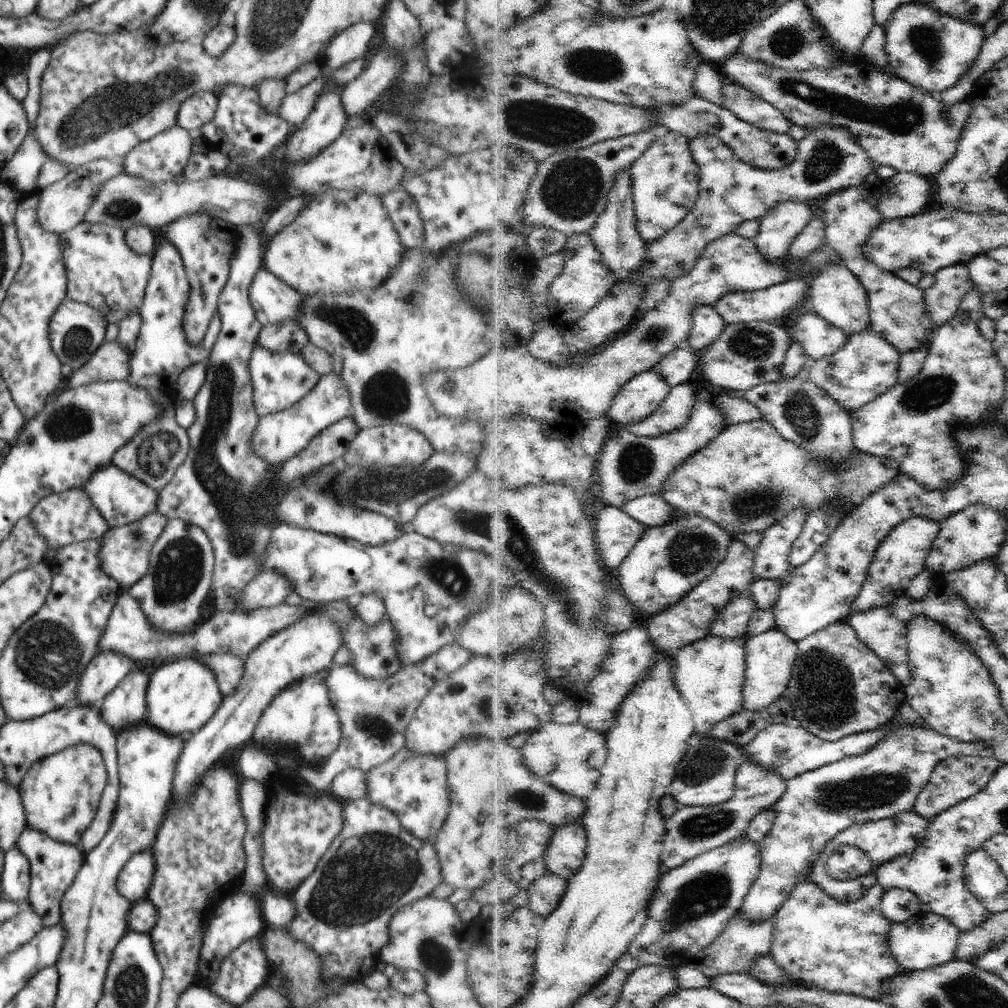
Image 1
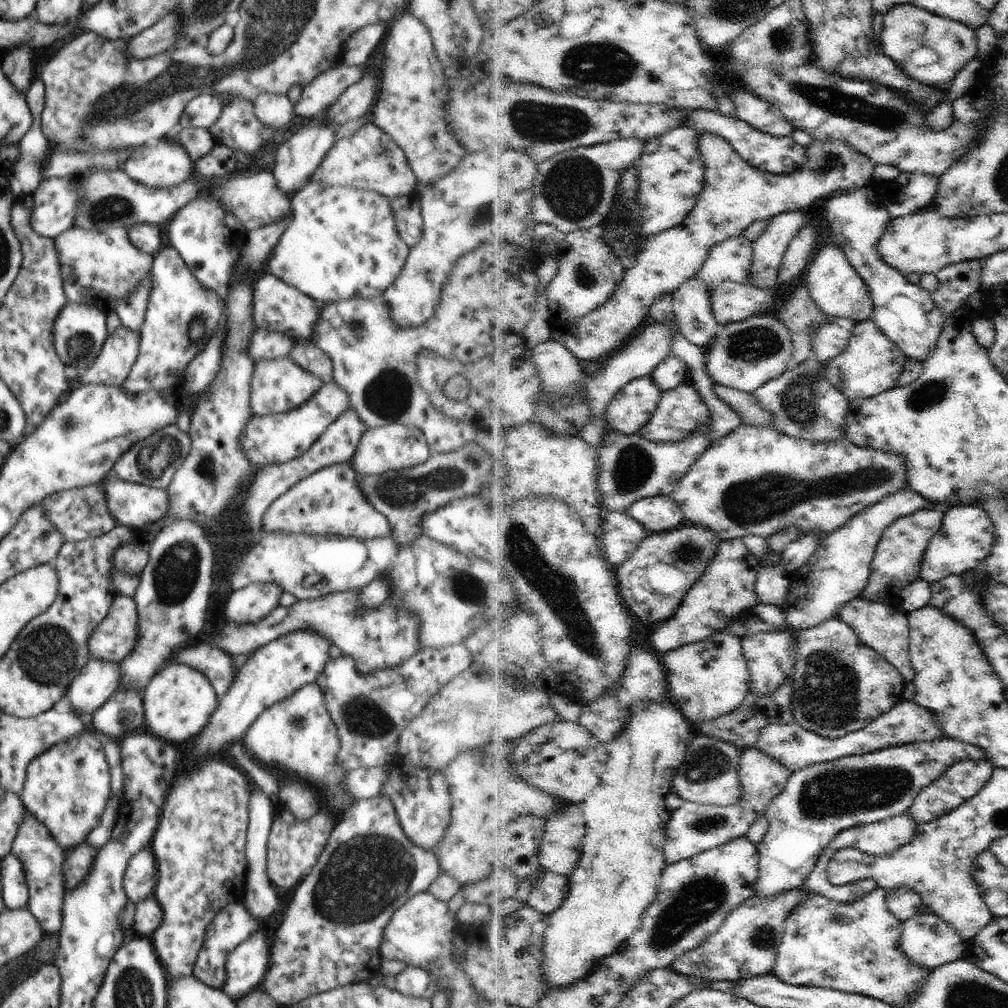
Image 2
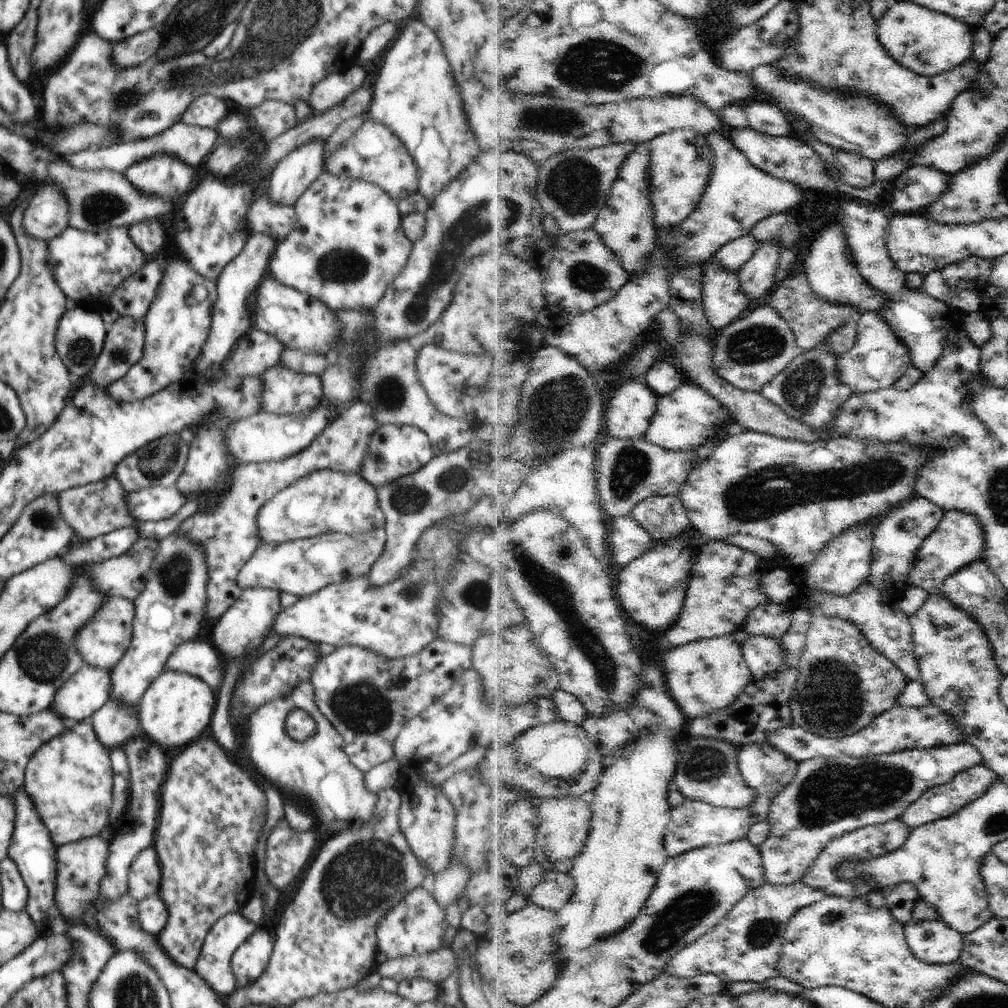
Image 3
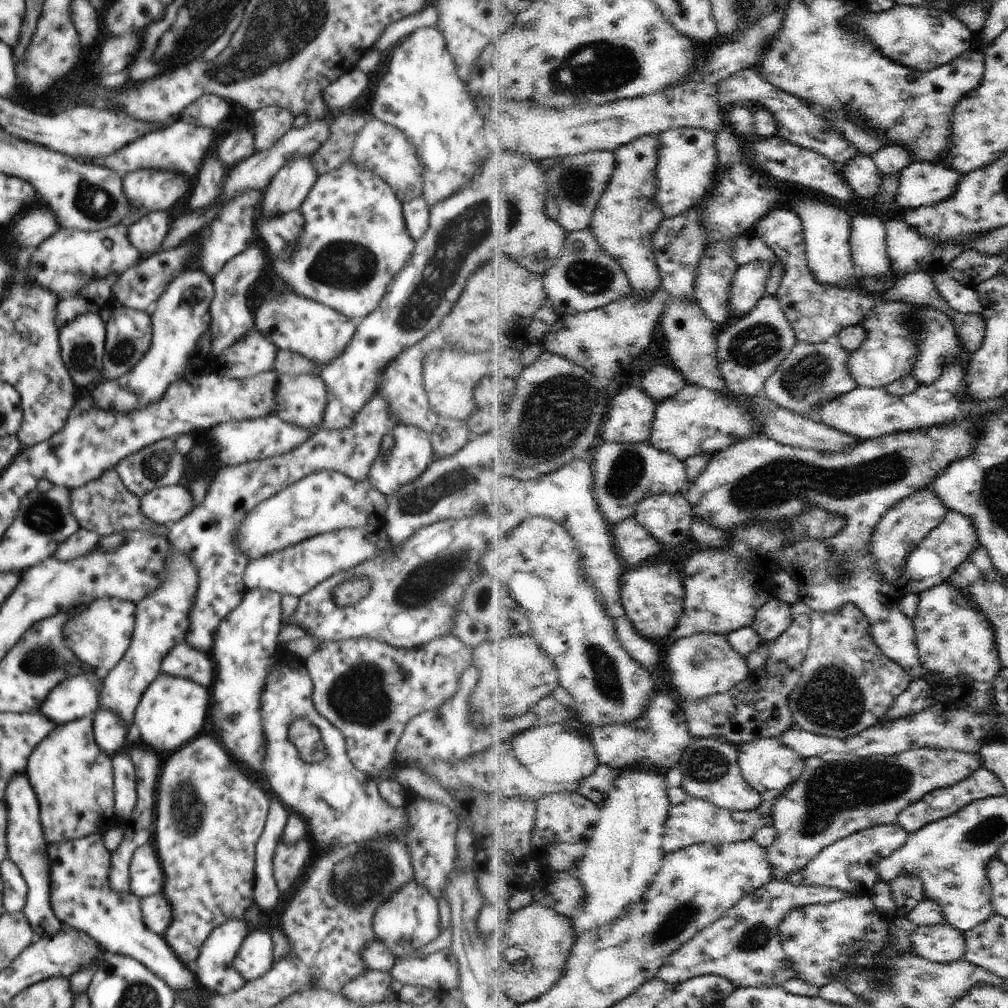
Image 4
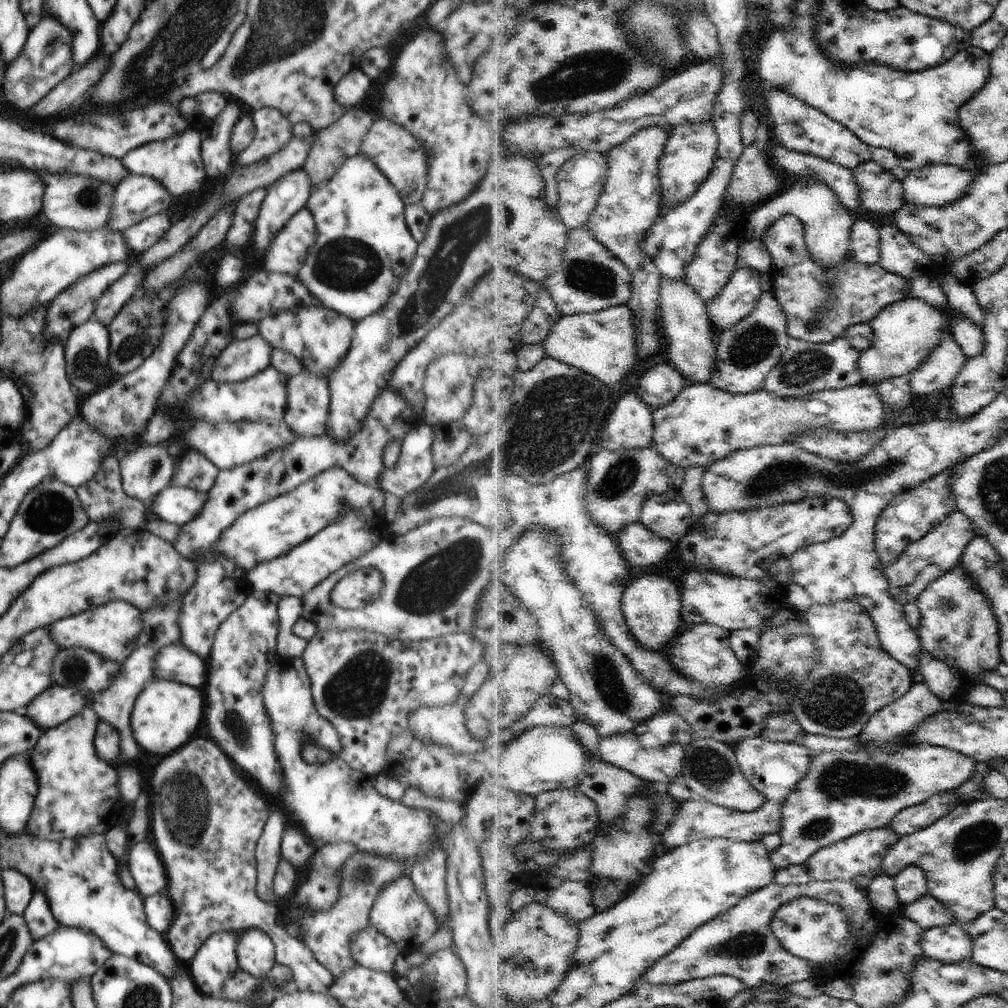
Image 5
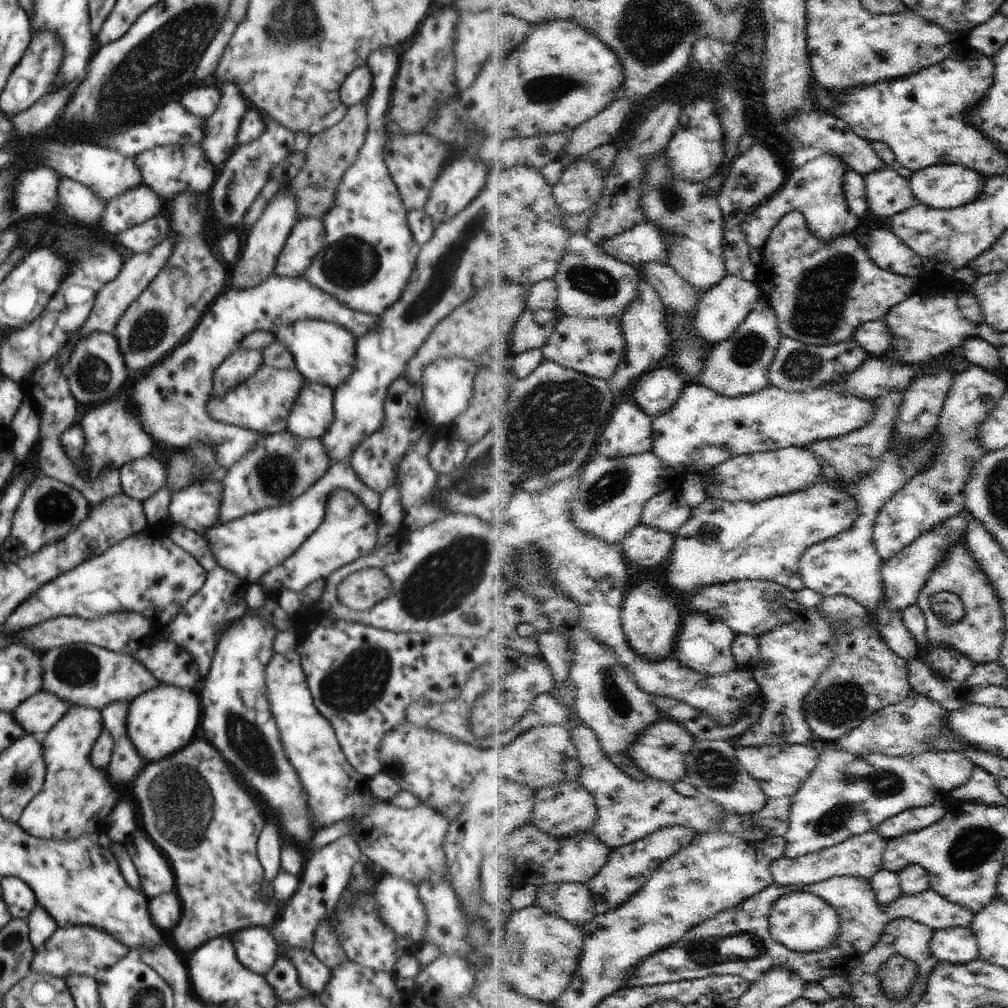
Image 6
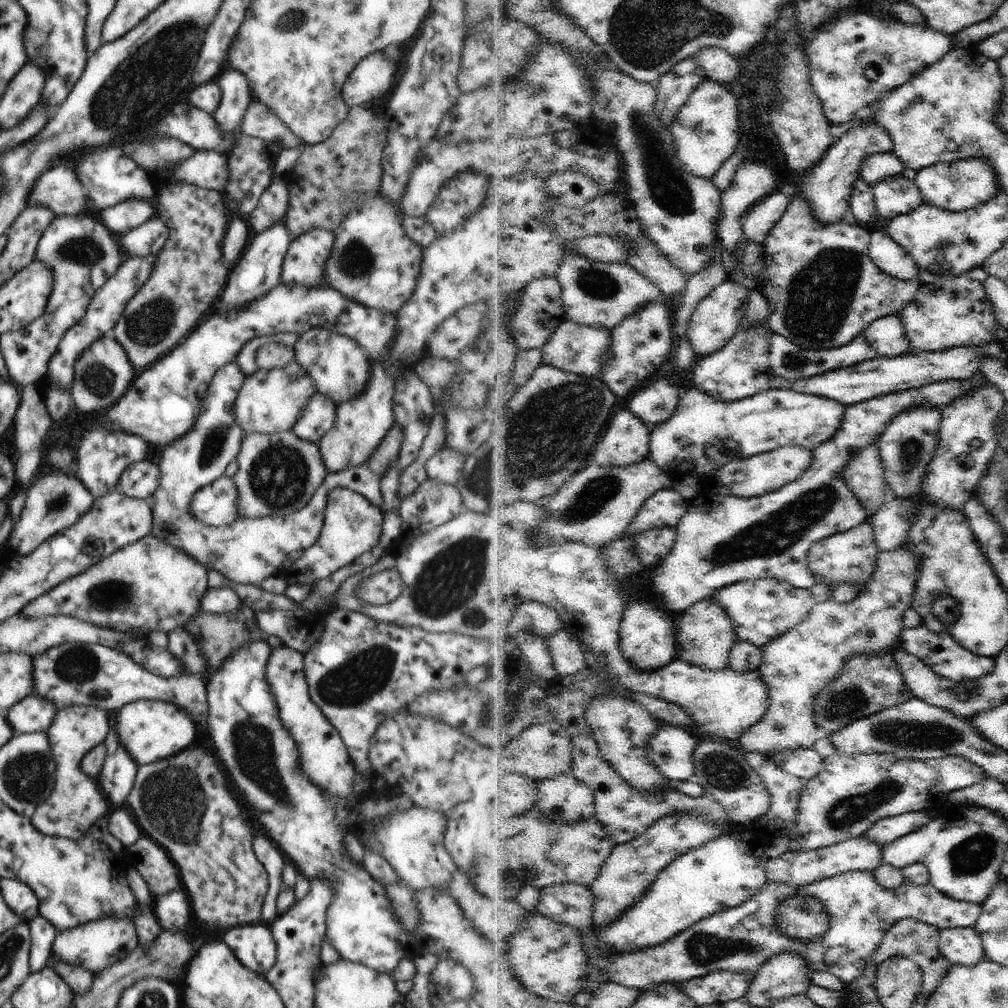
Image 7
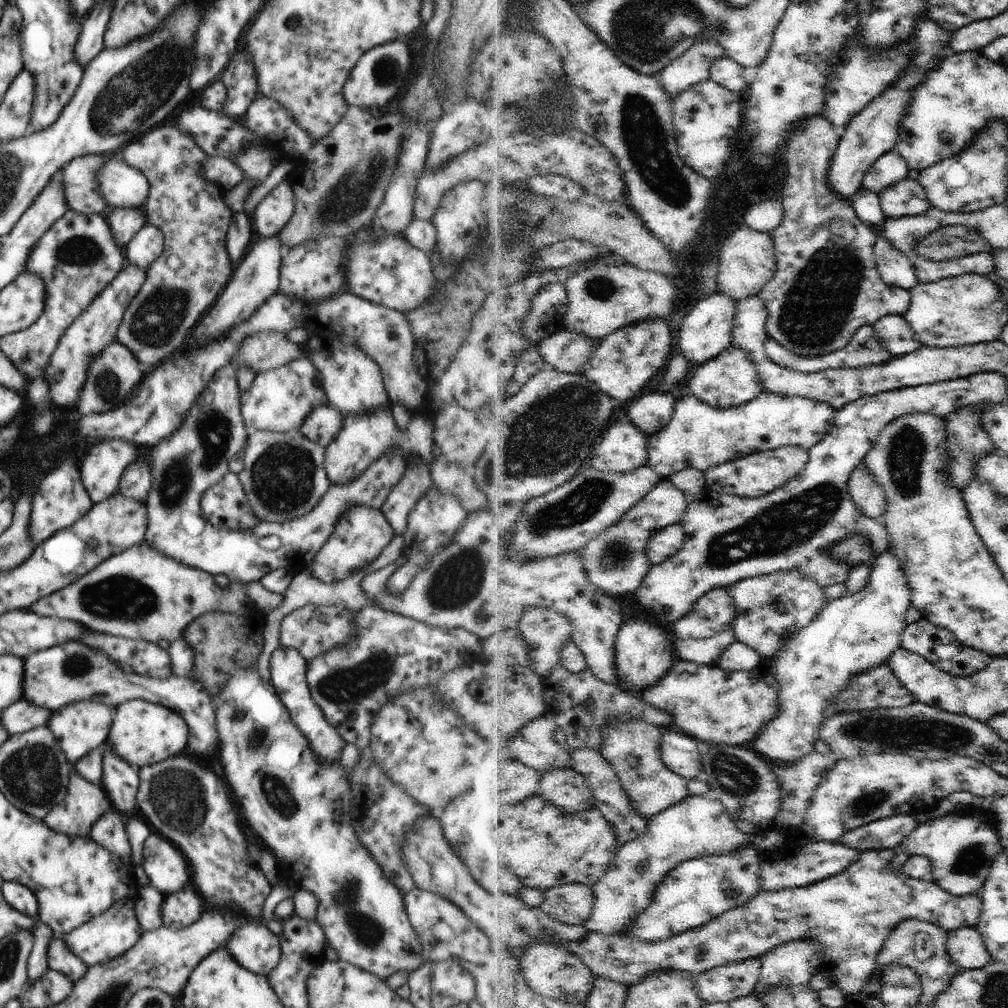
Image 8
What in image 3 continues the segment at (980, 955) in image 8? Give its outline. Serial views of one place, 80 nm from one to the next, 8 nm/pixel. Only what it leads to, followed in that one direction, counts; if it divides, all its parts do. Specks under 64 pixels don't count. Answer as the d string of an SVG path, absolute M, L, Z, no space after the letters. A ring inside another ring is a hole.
M912 919L906 927L908 944L916 956L927 963L950 964L958 961L963 954L964 934L943 920L921 923Z

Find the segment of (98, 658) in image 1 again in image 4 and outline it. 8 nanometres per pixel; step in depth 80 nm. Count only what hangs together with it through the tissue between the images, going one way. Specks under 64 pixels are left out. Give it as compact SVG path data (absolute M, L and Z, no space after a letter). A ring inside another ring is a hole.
M96 672L64 679L44 699L39 712L55 725L94 716L98 708L102 678Z

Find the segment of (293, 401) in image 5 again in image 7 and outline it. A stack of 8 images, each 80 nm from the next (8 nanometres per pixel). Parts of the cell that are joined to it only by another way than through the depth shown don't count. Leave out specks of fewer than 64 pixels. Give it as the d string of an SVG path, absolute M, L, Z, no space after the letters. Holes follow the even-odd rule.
M316 392L304 406L300 418L292 428L301 440L318 443L324 434L334 426L336 421L336 404L328 396Z

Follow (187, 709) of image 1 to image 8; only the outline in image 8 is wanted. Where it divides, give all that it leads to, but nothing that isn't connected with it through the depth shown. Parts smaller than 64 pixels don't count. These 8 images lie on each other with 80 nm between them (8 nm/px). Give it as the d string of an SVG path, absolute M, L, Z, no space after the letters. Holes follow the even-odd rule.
M132 699L120 704L115 710L107 740L120 758L124 758L130 766L139 770L142 766L157 764L187 752L189 738L188 724L179 713L160 704Z

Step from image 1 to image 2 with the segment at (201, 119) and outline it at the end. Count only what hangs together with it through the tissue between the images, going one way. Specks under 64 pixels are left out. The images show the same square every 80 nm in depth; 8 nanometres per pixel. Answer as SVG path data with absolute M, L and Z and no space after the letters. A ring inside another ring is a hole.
M200 93L193 98L180 117L180 128L204 127L209 129L218 120L224 106L224 99L218 95Z

